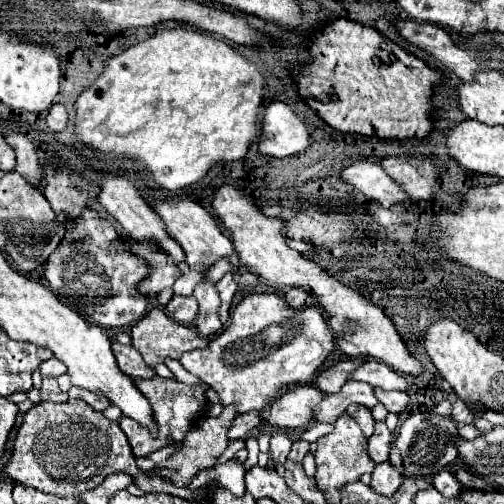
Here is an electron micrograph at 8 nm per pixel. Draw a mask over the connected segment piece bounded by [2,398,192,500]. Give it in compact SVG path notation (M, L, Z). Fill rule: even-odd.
M70 398L64 404L38 402L24 414L24 422L18 428L12 456L2 468L14 482L32 486L40 492L56 496L80 496L94 490L108 474L126 472L134 478L134 484L144 492L164 492L190 500L192 492L186 486L176 486L154 472L142 472L136 466L136 456L128 446L126 434L112 420L106 420L102 412L96 412L88 402Z

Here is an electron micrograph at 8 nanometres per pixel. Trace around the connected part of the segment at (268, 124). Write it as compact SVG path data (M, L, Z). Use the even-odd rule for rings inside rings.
M272 102L264 112L258 150L268 156L286 158L304 152L310 146L308 126L284 102Z

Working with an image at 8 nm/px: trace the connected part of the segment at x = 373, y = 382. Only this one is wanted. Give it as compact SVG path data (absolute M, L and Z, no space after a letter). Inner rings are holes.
M366 360L356 372L350 376L352 380L368 382L370 386L378 386L384 390L408 390L408 378L400 372L392 370L390 366L384 366L376 360Z

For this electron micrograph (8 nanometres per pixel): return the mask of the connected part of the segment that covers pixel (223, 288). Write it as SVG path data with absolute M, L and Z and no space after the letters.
M226 272L224 276L222 276L222 280L220 282L216 282L216 288L218 288L218 294L220 294L220 298L222 298L222 306L220 306L220 318L222 318L222 322L226 324L228 322L228 310L230 310L230 304L232 304L232 296L234 296L234 292L236 292L236 288L238 288L238 284L236 284L236 280L232 278L232 272Z

